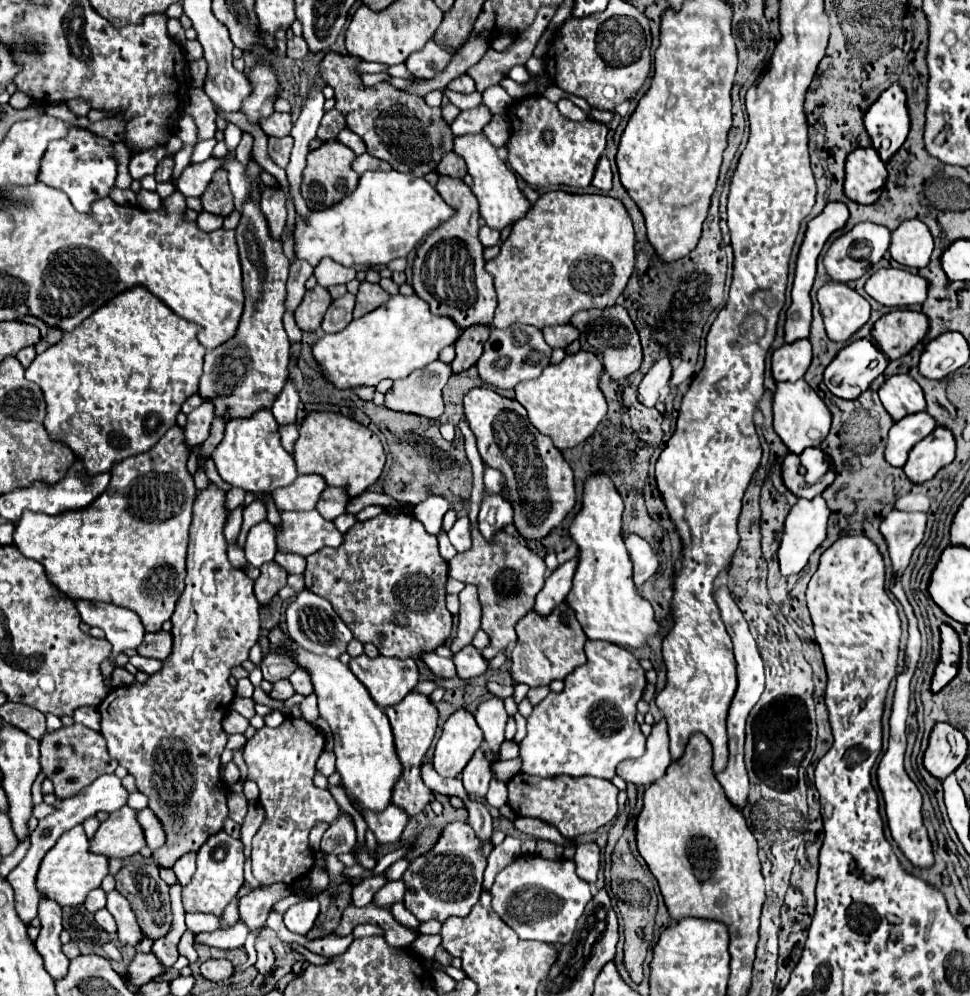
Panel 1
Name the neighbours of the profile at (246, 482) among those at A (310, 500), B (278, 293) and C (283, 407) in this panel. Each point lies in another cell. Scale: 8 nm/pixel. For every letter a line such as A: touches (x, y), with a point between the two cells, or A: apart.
A: touches (286, 485)
B: touches (251, 414)
C: touches (274, 417)

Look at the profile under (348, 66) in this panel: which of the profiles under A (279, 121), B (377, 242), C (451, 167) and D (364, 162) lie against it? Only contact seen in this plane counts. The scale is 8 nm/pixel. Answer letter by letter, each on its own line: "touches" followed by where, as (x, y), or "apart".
A: apart
B: touches (407, 172)
C: touches (441, 158)
D: touches (380, 159)

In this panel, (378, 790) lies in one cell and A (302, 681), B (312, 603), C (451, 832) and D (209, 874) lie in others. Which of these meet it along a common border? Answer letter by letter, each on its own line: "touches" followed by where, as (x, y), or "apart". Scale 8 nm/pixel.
A: touches (309, 675)
B: touches (313, 652)
C: apart
D: apart

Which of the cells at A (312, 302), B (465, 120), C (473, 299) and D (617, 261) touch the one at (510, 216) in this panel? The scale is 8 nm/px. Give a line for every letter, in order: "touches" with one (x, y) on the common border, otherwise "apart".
A: apart
B: touches (468, 134)
C: touches (478, 204)
D: touches (525, 215)

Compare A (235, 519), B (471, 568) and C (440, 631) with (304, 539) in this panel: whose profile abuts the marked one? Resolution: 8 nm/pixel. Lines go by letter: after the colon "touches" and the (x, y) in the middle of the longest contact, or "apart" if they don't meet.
A: apart
B: apart
C: touches (326, 546)

